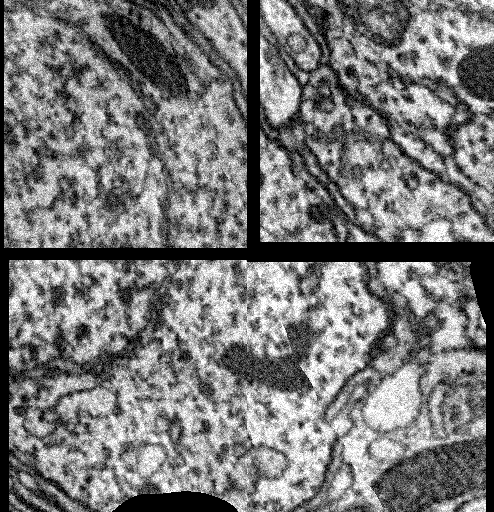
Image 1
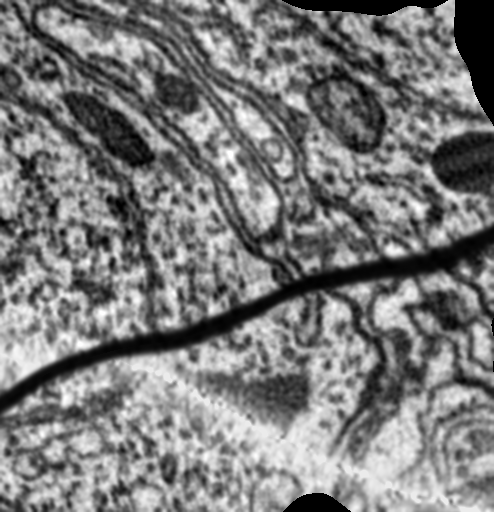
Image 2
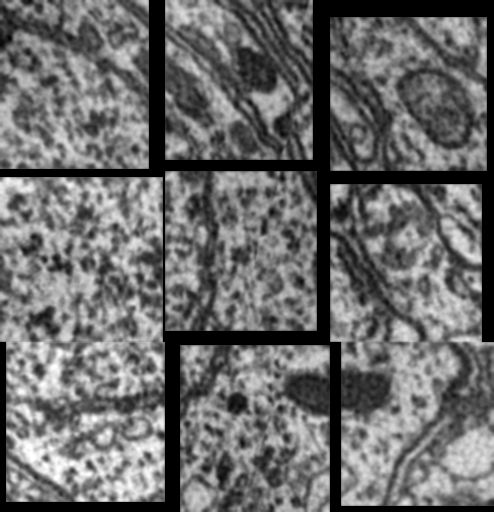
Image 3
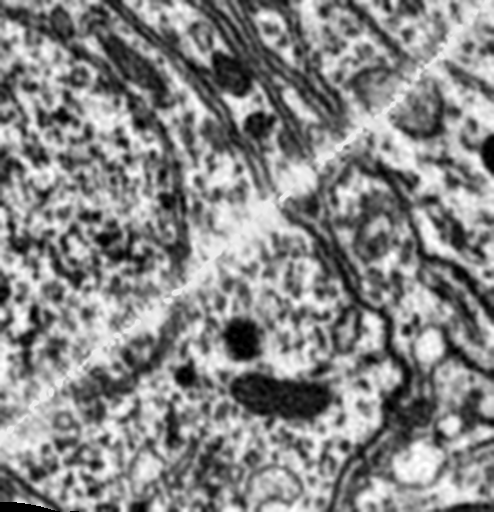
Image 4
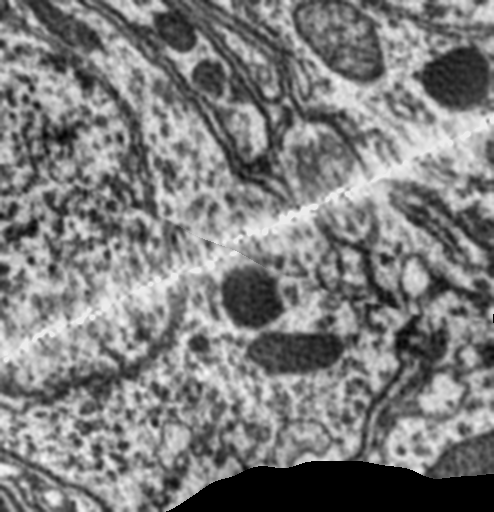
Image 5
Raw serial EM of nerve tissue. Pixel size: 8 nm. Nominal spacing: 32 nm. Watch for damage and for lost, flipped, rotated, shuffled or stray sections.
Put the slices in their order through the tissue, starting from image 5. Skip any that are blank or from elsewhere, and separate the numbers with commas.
5, 4, 3, 2, 1

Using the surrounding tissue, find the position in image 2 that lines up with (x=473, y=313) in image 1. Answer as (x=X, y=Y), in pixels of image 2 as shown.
(x=466, y=338)

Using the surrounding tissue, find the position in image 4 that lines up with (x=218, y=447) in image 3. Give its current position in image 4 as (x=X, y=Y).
(x=167, y=420)

